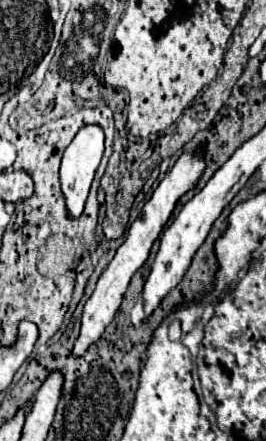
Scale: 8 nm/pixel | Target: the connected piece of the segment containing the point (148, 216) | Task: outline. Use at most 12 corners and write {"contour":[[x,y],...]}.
{"contour":[[183,153],[87,299],[73,357],[99,341],[175,203],[205,171]]}

